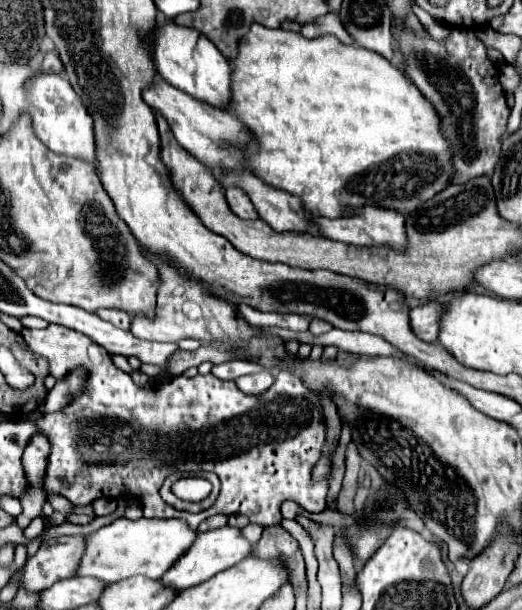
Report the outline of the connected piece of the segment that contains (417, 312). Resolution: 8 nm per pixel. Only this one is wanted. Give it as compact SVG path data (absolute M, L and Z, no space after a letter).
M430 301L422 307L410 309L410 327L426 343L436 343L436 333L438 333L438 319L440 319L440 303Z

